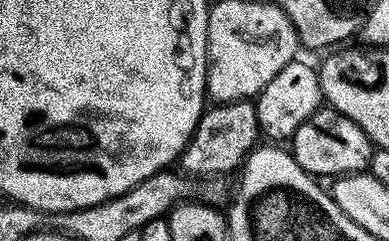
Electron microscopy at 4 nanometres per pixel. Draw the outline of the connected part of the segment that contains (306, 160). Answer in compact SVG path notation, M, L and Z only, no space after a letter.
M330 106L320 107L301 126L295 131L294 136L289 141L289 151L294 156L295 161L311 173L316 178L334 178L337 176L348 176L350 172L364 171L370 165L373 145L369 137L363 133L361 126L346 117L345 114L339 113L337 109Z

